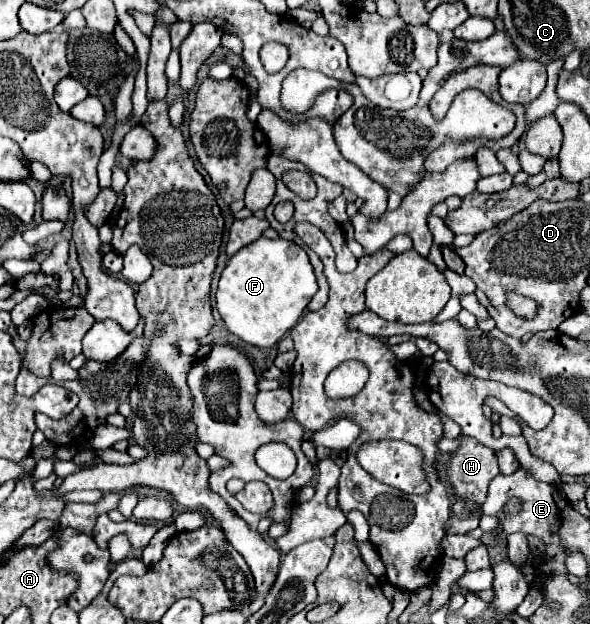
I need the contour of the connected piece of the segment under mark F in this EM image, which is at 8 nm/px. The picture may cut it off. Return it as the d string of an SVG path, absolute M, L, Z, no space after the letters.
M259 237L227 261L215 299L217 311L233 335L255 347L273 347L297 325L315 291L317 279L313 267L299 245Z

